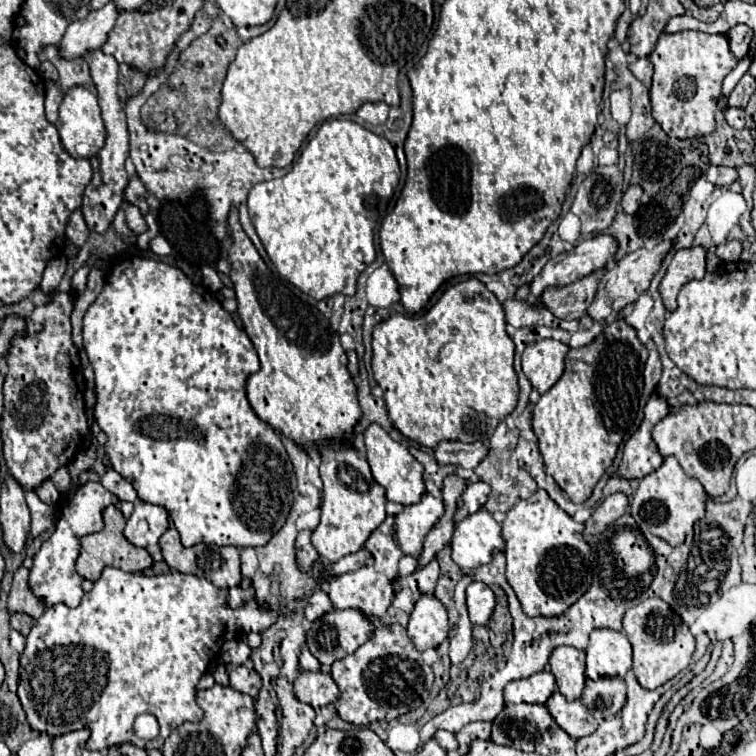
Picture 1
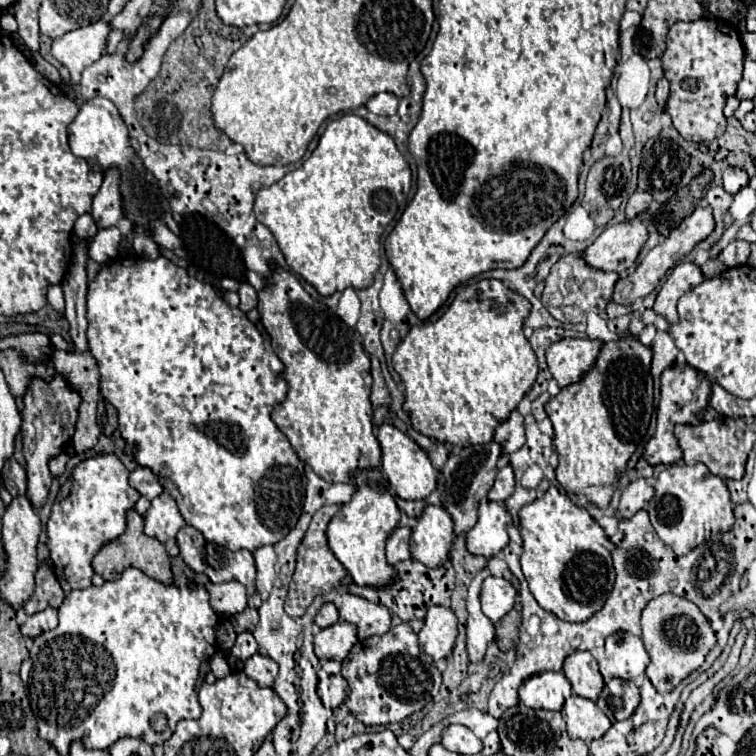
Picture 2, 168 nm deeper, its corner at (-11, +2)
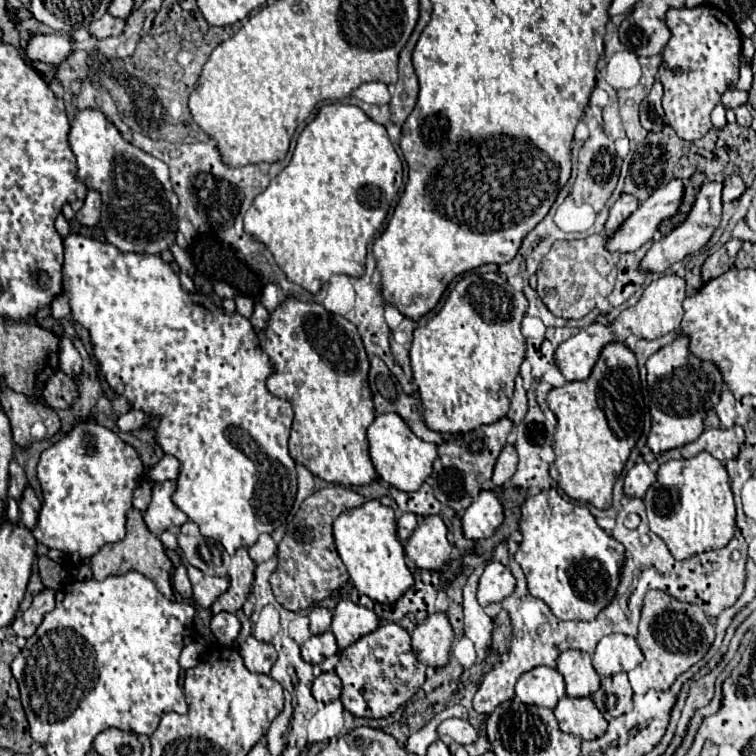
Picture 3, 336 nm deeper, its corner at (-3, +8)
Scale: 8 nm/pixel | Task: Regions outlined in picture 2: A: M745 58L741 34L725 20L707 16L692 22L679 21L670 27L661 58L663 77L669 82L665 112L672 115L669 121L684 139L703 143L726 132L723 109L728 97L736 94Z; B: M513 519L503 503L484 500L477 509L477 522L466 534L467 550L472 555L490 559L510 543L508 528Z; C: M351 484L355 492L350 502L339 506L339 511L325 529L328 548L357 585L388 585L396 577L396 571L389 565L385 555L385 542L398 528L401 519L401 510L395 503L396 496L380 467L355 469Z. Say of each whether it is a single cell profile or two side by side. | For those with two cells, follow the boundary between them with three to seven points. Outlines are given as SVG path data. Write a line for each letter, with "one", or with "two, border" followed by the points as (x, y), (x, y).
A: one
B: one
C: one

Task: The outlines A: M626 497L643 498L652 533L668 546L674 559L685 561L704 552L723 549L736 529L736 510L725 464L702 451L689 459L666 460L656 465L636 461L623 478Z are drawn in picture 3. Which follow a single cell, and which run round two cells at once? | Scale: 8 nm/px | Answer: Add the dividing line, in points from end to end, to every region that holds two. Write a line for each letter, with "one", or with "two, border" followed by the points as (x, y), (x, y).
A: two, border (655, 468), (655, 480), (645, 491), (643, 498)

